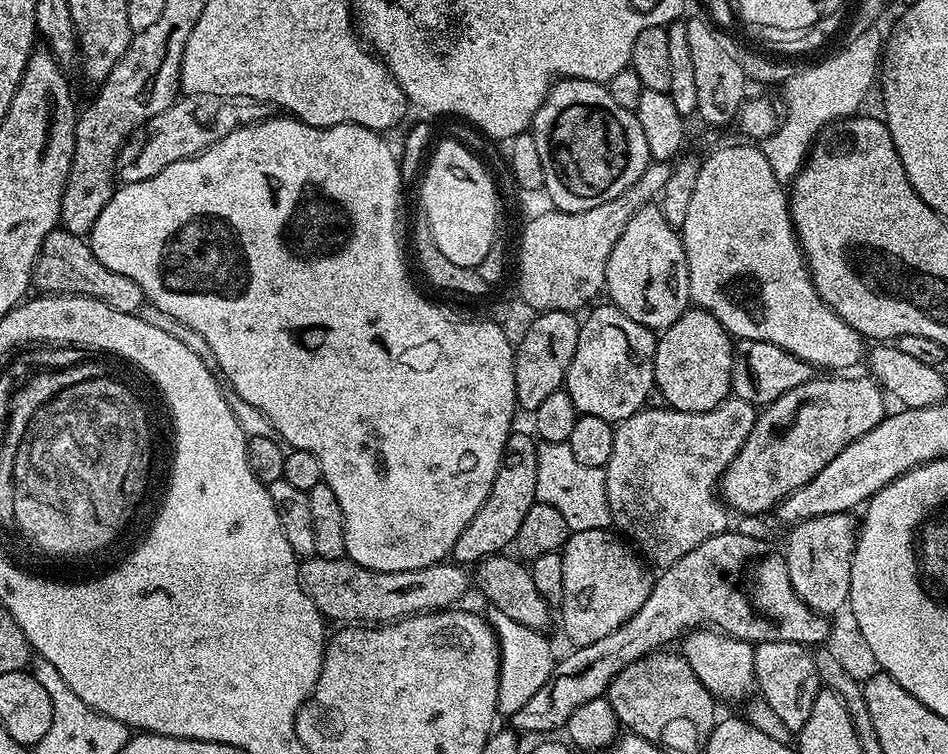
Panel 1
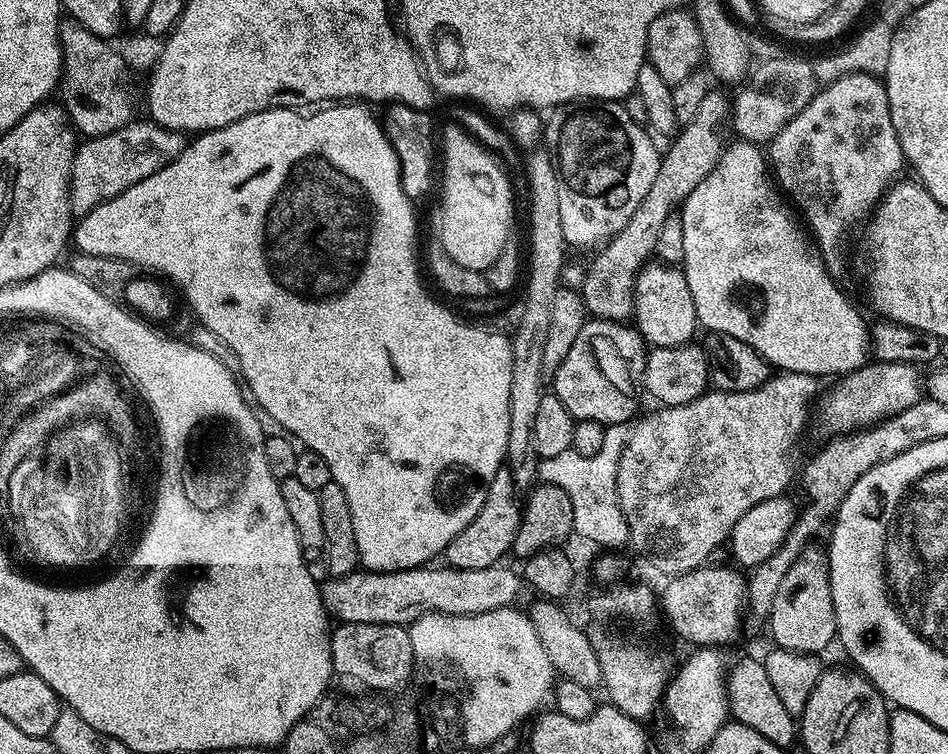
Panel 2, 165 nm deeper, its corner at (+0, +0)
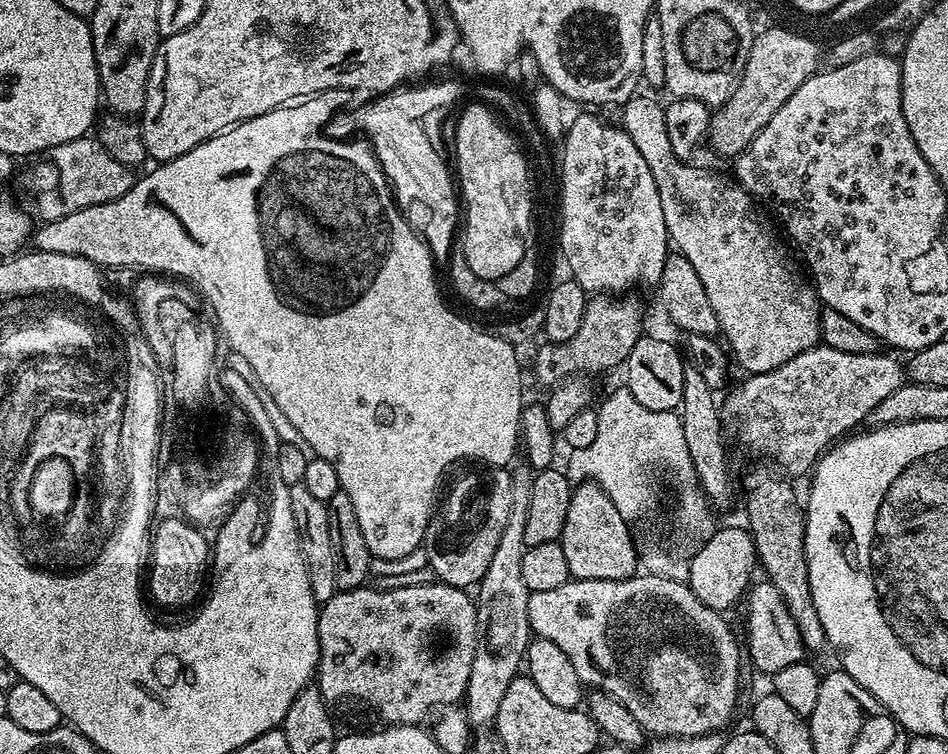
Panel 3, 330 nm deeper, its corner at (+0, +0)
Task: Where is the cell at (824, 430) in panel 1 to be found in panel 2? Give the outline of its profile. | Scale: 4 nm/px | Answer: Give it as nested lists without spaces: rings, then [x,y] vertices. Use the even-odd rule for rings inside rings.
[[[865,362],[848,375],[841,377],[840,386],[825,406],[824,412],[836,430],[851,431],[857,428],[876,424],[887,416],[906,410],[906,406],[914,406],[914,402],[925,399],[926,376],[914,364],[902,362]]]

